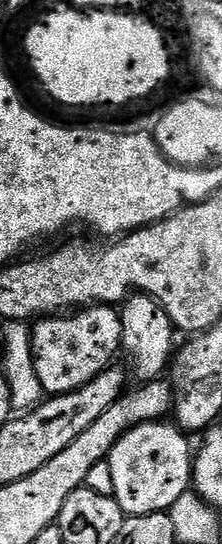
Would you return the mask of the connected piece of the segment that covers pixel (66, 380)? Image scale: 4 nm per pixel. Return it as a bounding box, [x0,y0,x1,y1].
[30,303,122,394]

